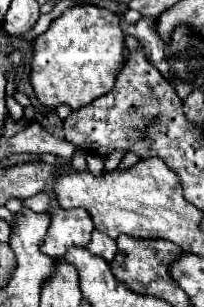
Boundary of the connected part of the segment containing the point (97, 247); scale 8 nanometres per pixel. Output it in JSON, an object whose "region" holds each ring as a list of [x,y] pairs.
{"region":[[[93,231],[93,239],[87,245],[87,249],[93,255],[99,255],[99,257],[103,257],[107,261],[113,261],[113,257],[117,253],[117,243],[113,239],[109,239],[107,235],[103,235],[101,231]]]}

